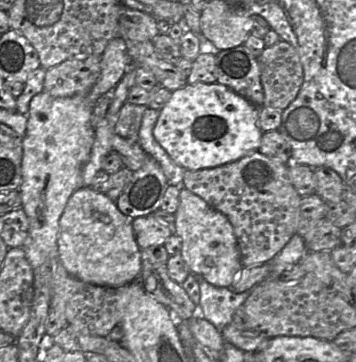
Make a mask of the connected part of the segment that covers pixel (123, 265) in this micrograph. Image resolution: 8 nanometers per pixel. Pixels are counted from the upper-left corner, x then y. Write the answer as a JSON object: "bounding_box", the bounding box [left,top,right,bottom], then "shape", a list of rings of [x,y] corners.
{"bounding_box":[57,187,142,287],"shape":[[[80,187],[70,196],[60,218],[57,239],[58,259],[74,278],[86,283],[120,287],[139,278],[142,271],[141,249],[132,227],[131,218],[125,216],[107,195],[98,193],[92,187]]]}

